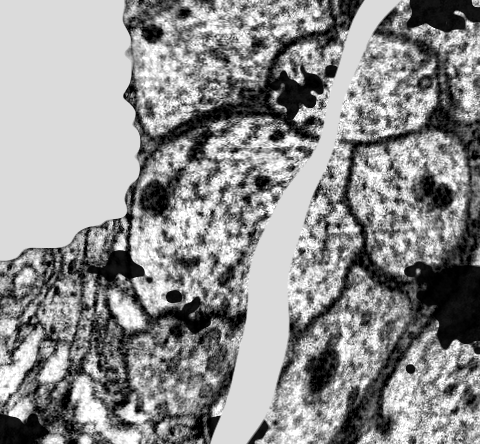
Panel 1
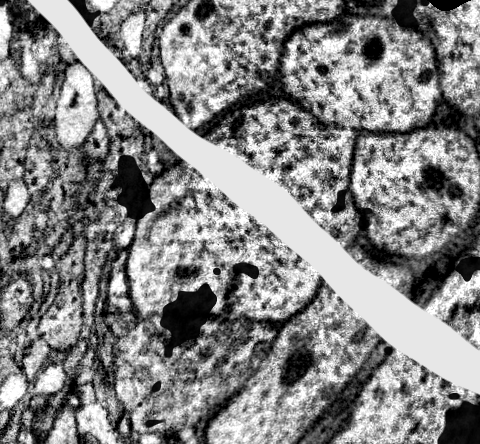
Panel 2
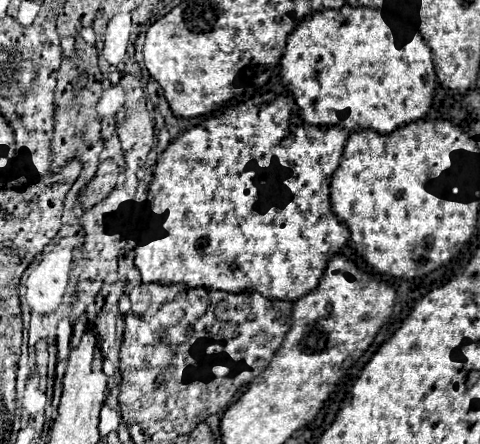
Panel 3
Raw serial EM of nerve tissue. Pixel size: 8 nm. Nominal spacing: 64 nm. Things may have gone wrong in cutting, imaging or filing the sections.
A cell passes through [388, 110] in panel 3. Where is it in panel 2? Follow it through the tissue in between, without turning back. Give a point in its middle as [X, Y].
[361, 74]

